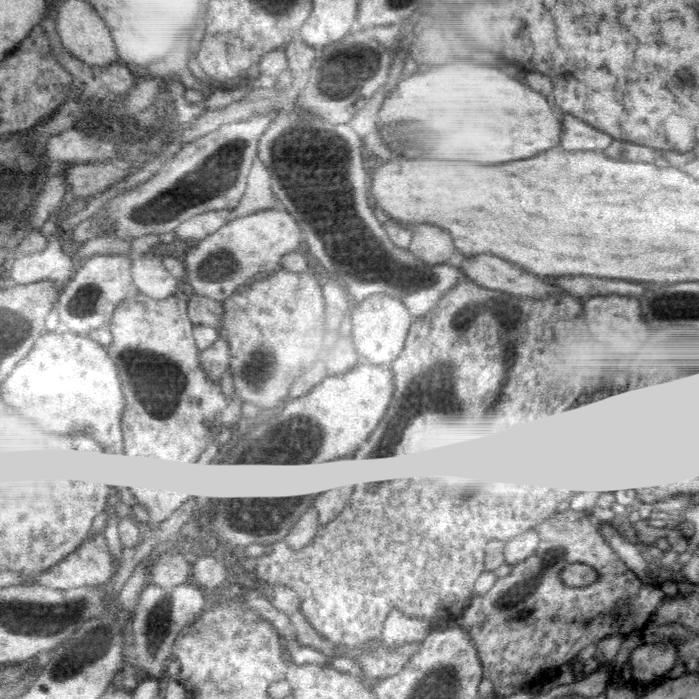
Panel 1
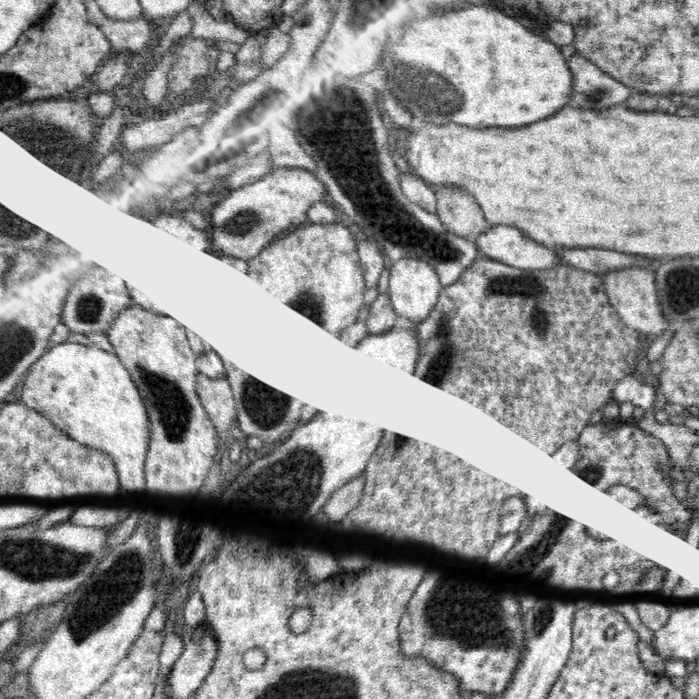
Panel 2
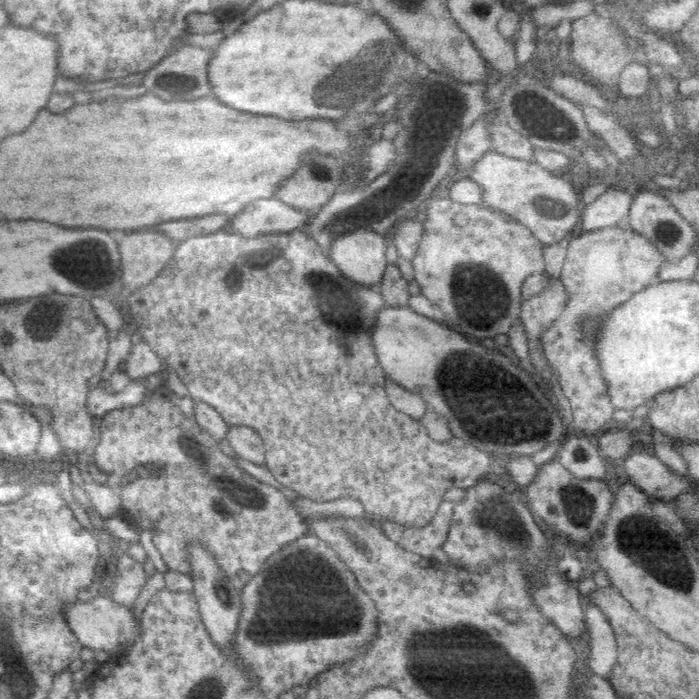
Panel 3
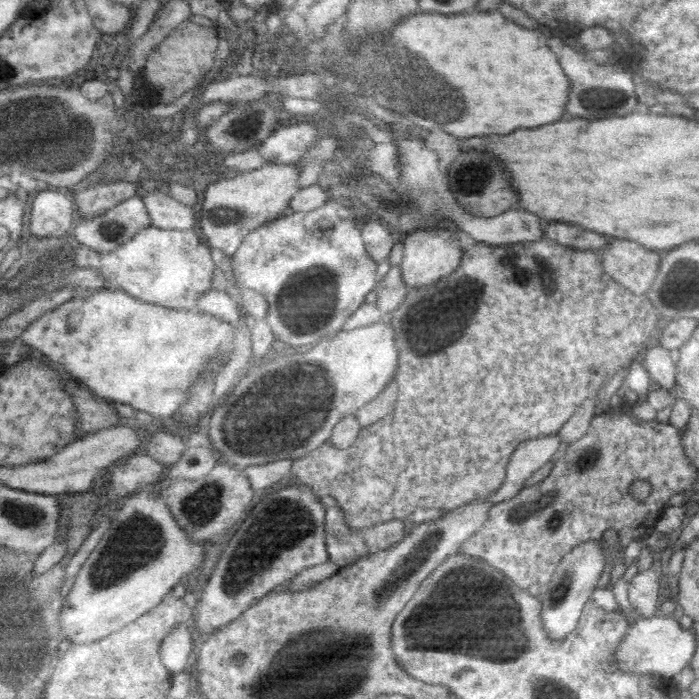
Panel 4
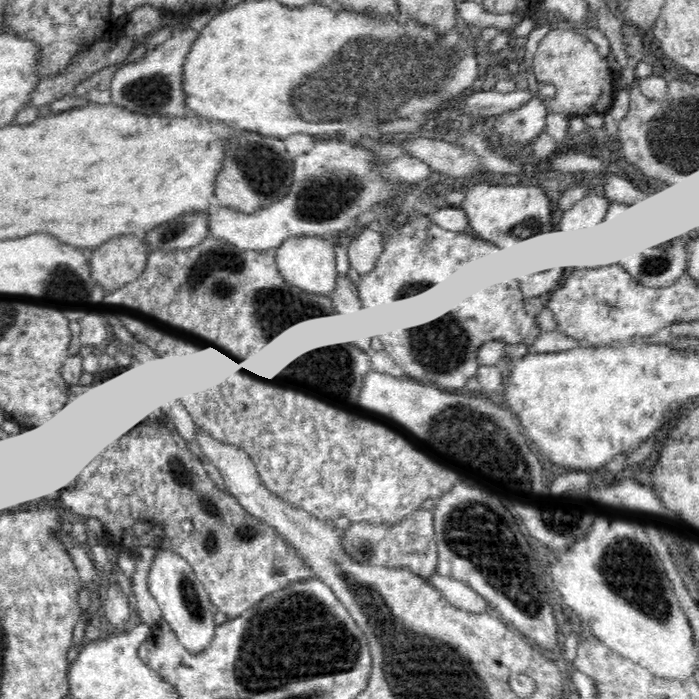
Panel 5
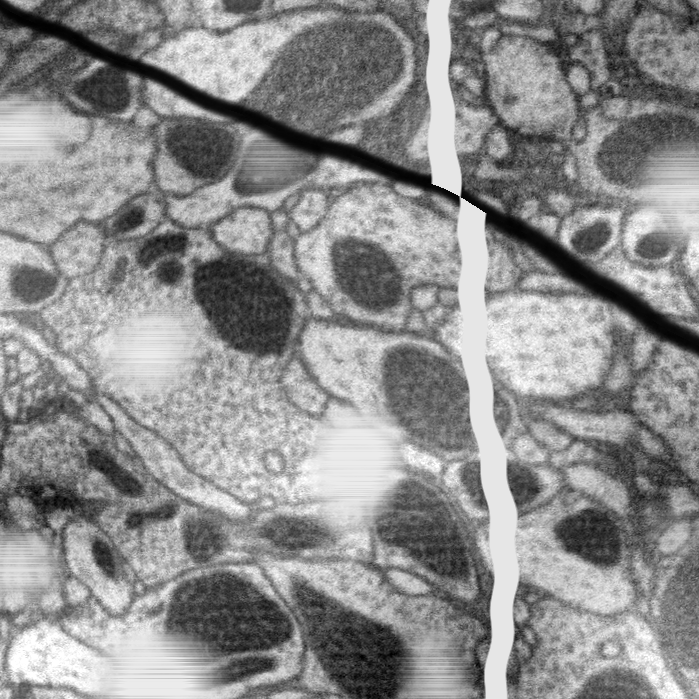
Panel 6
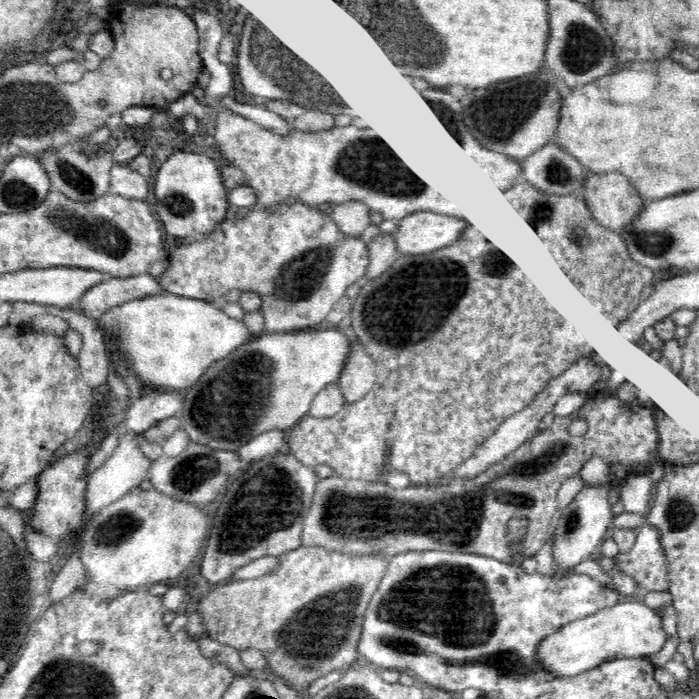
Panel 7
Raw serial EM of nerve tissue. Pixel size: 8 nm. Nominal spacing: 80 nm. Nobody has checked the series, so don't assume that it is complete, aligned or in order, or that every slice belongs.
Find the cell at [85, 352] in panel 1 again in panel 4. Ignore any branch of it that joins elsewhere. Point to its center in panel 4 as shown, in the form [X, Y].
[127, 351]

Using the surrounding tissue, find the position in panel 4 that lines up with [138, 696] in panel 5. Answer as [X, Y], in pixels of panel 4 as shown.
[618, 672]

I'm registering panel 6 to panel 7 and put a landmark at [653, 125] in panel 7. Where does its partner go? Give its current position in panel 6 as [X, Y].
[47, 173]

